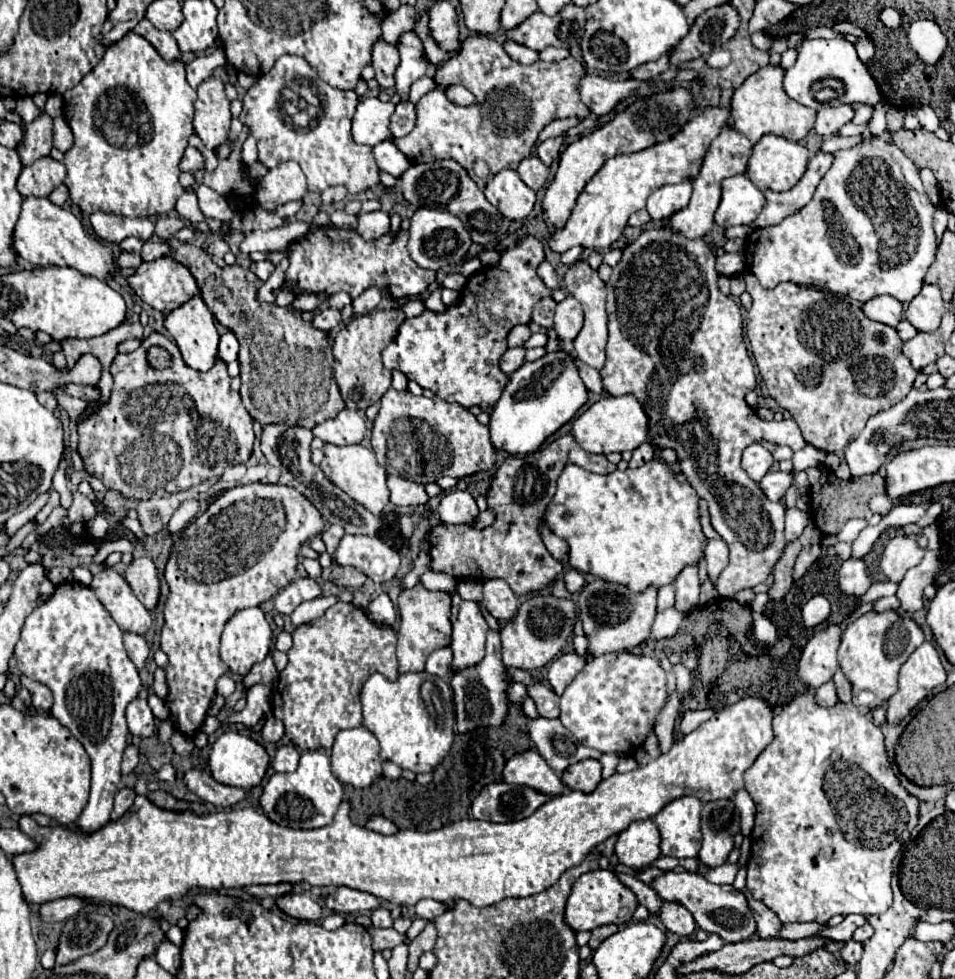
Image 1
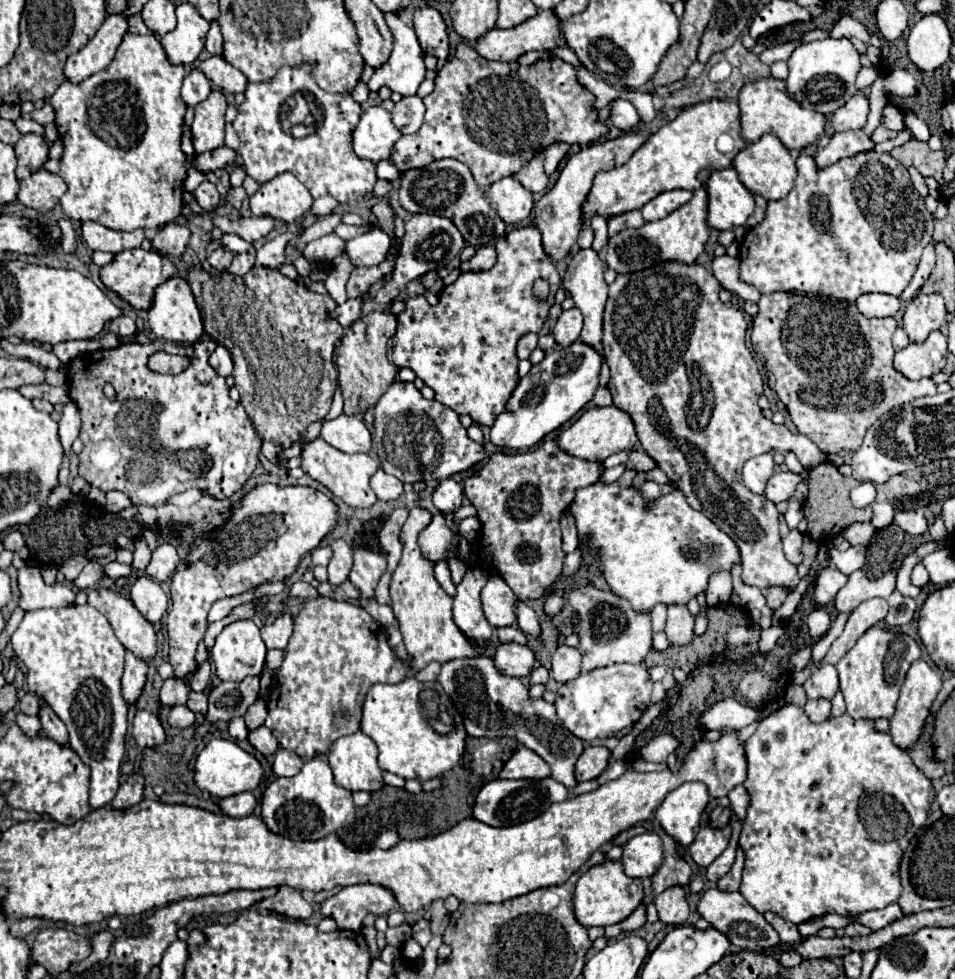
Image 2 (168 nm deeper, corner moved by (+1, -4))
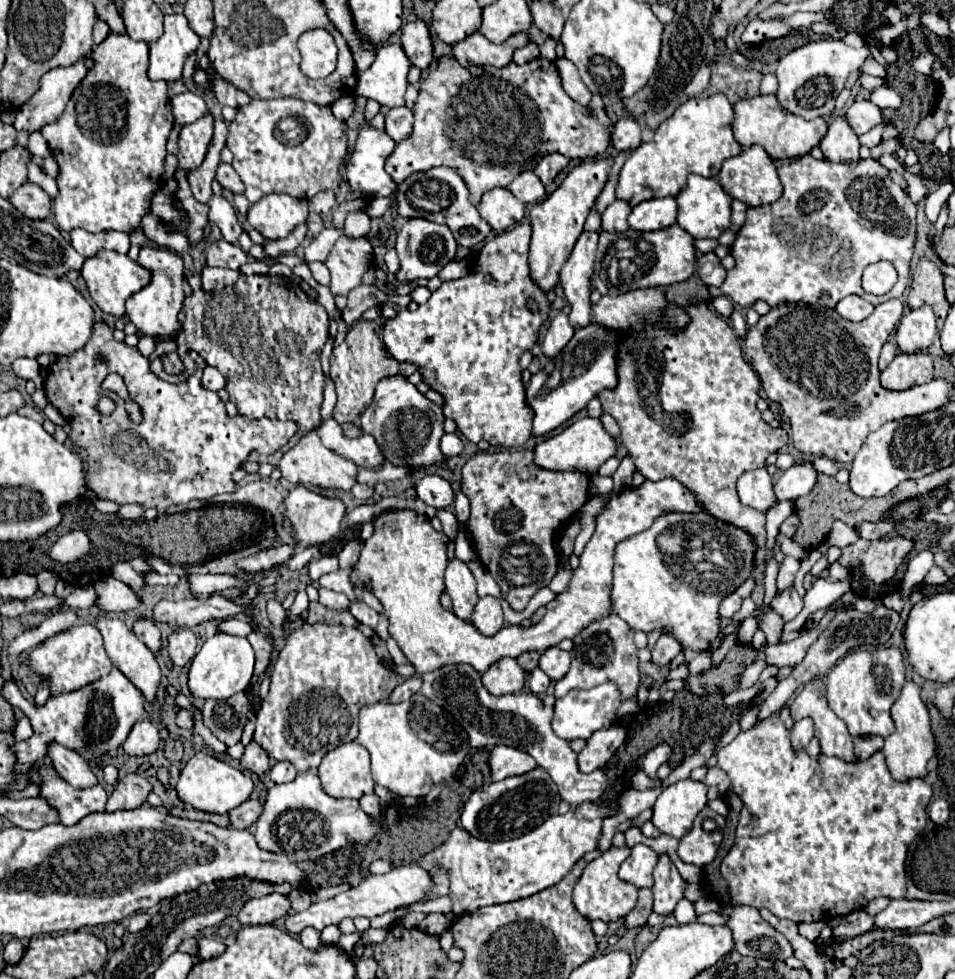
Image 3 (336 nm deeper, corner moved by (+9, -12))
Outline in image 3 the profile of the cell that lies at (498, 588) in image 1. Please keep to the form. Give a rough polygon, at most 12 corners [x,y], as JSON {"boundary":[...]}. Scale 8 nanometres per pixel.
{"boundary":[[495,596],[475,604],[473,626],[485,636],[503,628]]}

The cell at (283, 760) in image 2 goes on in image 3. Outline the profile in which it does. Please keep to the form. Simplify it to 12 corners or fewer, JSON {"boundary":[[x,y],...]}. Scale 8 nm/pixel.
{"boundary":[[275,762],[269,778],[275,784],[291,782],[297,776],[293,764]]}

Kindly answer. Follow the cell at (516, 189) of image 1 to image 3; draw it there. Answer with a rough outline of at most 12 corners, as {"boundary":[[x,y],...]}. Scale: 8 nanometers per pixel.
{"boundary":[[507,188],[485,192],[479,214],[495,232],[521,222],[525,204]]}

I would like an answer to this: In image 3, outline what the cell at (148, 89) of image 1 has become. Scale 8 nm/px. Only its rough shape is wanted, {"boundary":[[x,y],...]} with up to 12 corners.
{"boundary":[[109,34],[41,128],[61,230],[141,232],[173,128],[149,46]]}

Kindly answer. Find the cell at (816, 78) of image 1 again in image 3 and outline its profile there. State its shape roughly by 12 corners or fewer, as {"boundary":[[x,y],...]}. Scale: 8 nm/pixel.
{"boundary":[[839,40],[809,42],[779,60],[779,104],[831,116],[869,56]]}

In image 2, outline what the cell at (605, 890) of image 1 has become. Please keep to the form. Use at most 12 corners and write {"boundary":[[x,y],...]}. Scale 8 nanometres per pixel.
{"boundary":[[605,858],[575,888],[585,926],[625,920],[643,902],[643,884]]}

